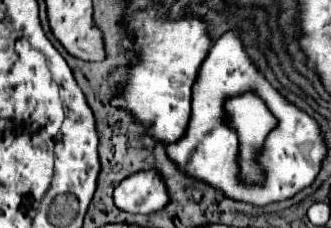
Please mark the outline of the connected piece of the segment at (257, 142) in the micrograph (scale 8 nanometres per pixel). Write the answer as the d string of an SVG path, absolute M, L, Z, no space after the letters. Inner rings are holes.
M246 91L242 95L234 95L230 99L226 99L224 103L224 117L230 129L234 129L238 133L238 179L244 185L258 185L264 183L266 179L266 171L262 167L262 163L258 161L260 153L264 151L264 143L266 137L278 127L278 119L274 117L274 113L268 109L266 103L260 101L260 97L254 91Z

